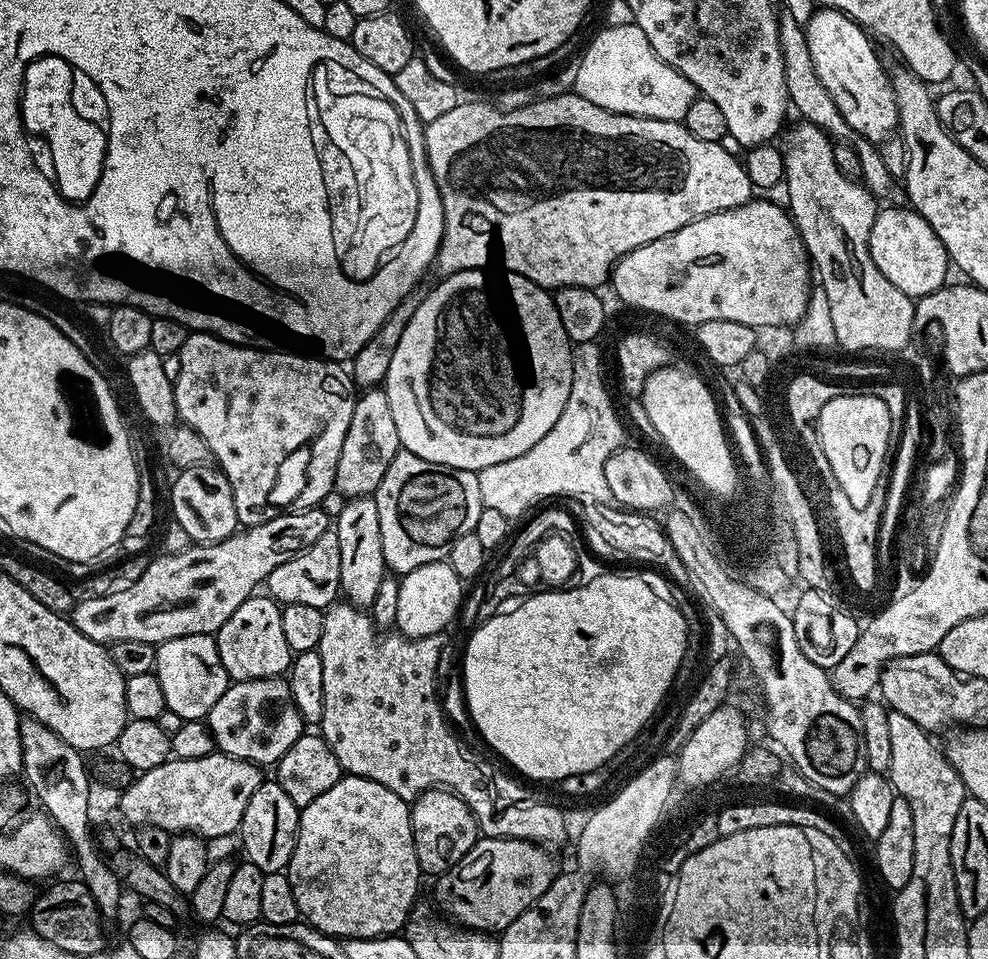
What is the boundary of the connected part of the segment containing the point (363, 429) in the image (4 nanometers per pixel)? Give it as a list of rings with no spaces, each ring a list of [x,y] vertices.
[[[382,388],[365,389],[357,397],[350,427],[338,458],[338,466],[335,468],[335,493],[342,494],[346,500],[372,496],[385,477],[394,454],[400,449],[398,428],[390,411],[388,395]]]

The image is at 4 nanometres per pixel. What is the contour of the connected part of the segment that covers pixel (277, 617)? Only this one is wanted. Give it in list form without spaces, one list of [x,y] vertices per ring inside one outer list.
[[[266,594],[249,596],[214,635],[218,658],[233,681],[283,677],[292,667],[294,653],[283,637],[281,605]]]

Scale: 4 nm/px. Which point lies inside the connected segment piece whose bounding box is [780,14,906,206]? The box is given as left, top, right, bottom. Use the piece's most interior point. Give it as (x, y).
(805, 91)

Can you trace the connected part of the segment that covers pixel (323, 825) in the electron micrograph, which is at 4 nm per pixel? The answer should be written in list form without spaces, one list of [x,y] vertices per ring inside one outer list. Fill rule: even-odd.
[[[341,775],[340,781],[330,786],[326,794],[318,794],[314,802],[300,809],[300,829],[286,871],[300,915],[316,931],[350,940],[399,933],[417,903],[416,891],[422,879],[412,837],[409,801],[398,798],[398,794],[373,780]]]

